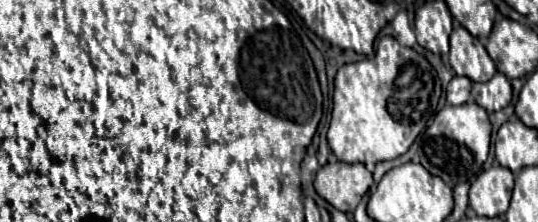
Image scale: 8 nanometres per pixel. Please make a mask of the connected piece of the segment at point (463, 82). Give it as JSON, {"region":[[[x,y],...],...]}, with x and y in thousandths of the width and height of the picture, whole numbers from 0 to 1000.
{"region":[[[842,342],[842,360],[831,387],[831,459],[835,468],[864,468],[875,423],[875,360],[864,342]]]}

